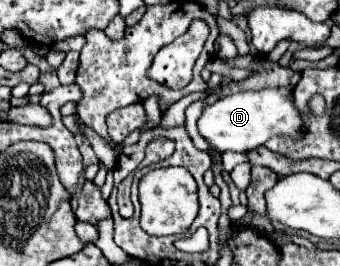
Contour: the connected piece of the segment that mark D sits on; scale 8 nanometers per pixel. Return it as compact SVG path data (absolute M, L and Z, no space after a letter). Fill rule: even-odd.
M261 89L261 91L239 91L209 105L199 117L199 133L209 141L215 151L247 151L263 145L271 137L291 137L293 141L303 137L307 125L301 111L295 107L291 89Z

